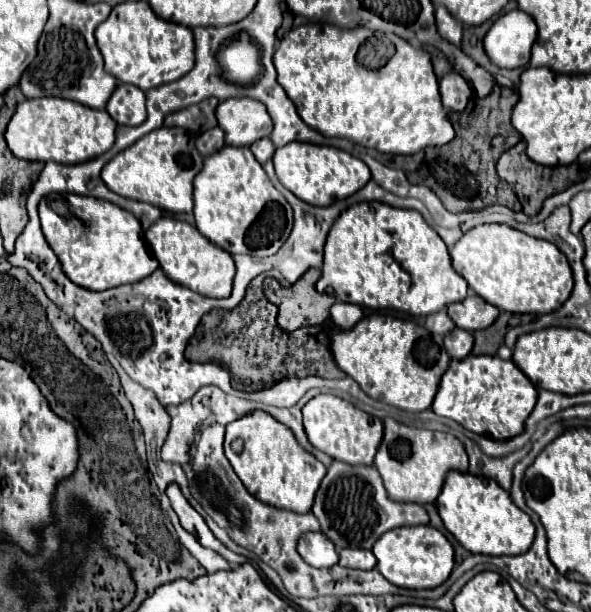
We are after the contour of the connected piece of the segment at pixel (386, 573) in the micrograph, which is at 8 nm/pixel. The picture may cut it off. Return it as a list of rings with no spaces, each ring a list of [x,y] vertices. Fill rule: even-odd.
[[[431,525],[425,527],[397,527],[387,531],[373,547],[373,555],[377,557],[377,567],[381,575],[395,583],[397,587],[407,589],[433,589],[445,583],[455,565],[455,553],[449,539],[433,529]]]

